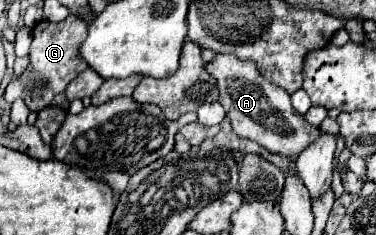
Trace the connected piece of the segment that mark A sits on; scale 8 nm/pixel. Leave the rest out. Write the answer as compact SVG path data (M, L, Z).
M216 54L214 60L204 64L204 70L214 76L216 86L220 90L218 102L224 106L226 116L232 122L232 130L240 138L248 138L264 146L266 150L280 154L284 158L296 158L316 136L320 136L320 128L310 126L304 116L300 116L290 102L290 94L284 88L270 84L260 76L256 64L238 60L232 54Z

